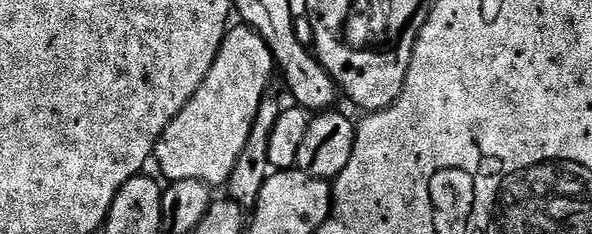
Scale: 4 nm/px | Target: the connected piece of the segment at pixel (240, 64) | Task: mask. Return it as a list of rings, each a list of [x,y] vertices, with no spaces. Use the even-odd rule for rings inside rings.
[[[230,27],[211,70],[207,70],[207,78],[203,78],[191,102],[175,114],[171,126],[167,126],[159,138],[155,164],[157,160],[157,168],[166,176],[166,181],[194,180],[210,186],[228,185],[231,170],[235,170],[235,162],[239,162],[243,146],[247,146],[251,126],[255,126],[259,104],[270,91],[272,76],[275,76],[275,65],[267,42],[263,42],[253,28]]]

